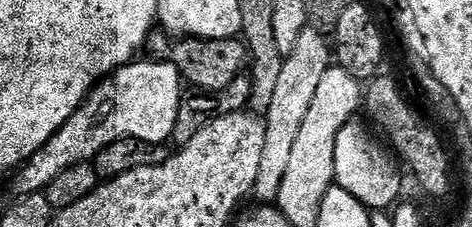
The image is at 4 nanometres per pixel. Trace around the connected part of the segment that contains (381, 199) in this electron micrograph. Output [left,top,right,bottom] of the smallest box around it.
[334,118,402,210]

